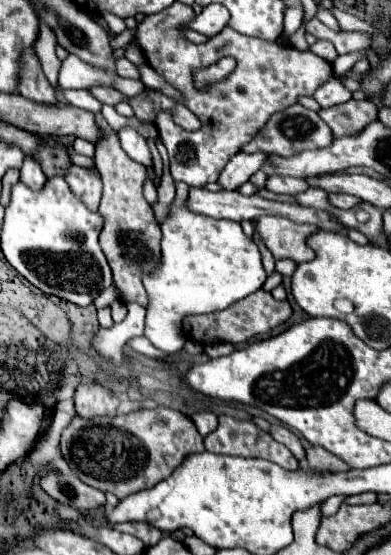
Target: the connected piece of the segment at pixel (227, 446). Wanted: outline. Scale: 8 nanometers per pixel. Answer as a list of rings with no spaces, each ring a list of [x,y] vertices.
[[[219,416],[219,428],[205,438],[205,448],[215,454],[273,460],[287,470],[299,468],[297,458],[271,434],[253,422],[235,420],[231,416]]]

